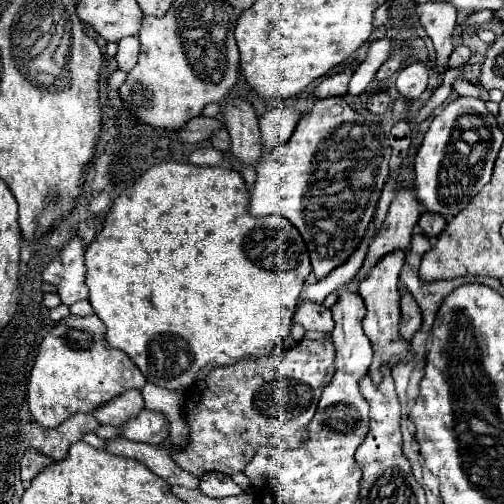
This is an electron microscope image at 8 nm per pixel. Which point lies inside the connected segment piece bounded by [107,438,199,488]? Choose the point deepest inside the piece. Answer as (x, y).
(158, 460)

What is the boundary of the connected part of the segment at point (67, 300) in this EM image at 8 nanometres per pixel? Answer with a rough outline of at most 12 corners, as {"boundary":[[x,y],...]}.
{"boundary":[[79,236],[43,272],[61,304],[89,296]]}

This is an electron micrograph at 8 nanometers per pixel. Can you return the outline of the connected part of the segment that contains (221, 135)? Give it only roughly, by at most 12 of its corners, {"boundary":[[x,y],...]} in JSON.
{"boundary":[[227,130],[211,136],[213,148],[227,152],[231,146]]}

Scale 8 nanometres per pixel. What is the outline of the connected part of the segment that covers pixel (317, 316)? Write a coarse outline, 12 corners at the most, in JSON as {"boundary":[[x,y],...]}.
{"boundary":[[311,300],[299,304],[295,322],[305,330],[331,332],[331,310]]}

